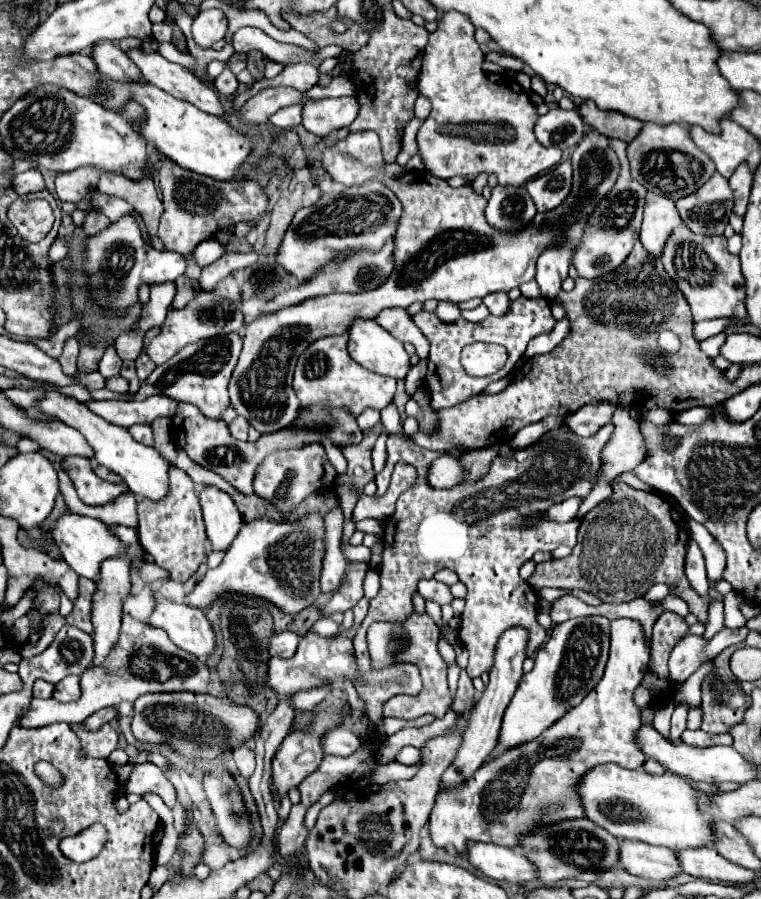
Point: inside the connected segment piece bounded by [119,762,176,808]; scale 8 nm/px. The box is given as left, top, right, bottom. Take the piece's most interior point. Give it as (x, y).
(146, 777)

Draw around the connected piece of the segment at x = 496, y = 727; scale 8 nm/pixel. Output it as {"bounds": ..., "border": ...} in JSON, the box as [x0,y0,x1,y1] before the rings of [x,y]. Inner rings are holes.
{"bounds":[440,628,528,790],"border":[[[510,628],[500,638],[500,642],[496,646],[494,668],[490,670],[490,682],[488,682],[484,694],[478,698],[474,710],[470,712],[468,726],[464,730],[458,754],[440,778],[440,790],[458,788],[458,784],[464,784],[464,780],[468,780],[468,776],[472,776],[472,772],[476,772],[476,768],[480,768],[484,764],[486,756],[494,750],[494,746],[498,742],[498,732],[500,732],[500,722],[502,722],[504,710],[510,704],[510,700],[520,684],[520,678],[524,674],[522,662],[524,662],[524,654],[526,654],[526,644],[528,644],[528,632],[524,628]]]}

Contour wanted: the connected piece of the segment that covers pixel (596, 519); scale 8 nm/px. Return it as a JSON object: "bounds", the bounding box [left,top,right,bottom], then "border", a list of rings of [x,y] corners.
{"bounds":[530,482,714,624],"border":[[[614,482],[612,488],[614,494],[582,518],[578,544],[572,548],[572,554],[536,566],[536,572],[530,578],[532,588],[578,588],[598,596],[602,602],[620,604],[640,598],[650,586],[664,582],[676,586],[672,594],[688,604],[690,614],[694,614],[698,622],[706,624],[708,608],[714,598],[708,600],[696,594],[684,574],[684,546],[690,536],[686,520],[682,520],[678,510],[656,492],[634,490],[624,482]]]}

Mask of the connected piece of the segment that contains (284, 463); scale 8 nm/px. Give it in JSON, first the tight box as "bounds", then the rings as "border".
{"bounds":[252,444,336,514],"border":[[[308,444],[304,448],[280,450],[266,456],[260,468],[256,468],[256,482],[252,482],[252,488],[258,496],[270,500],[282,514],[286,514],[292,510],[292,506],[300,504],[312,492],[330,488],[334,484],[334,478],[336,470],[330,466],[324,448],[320,444]]]}

